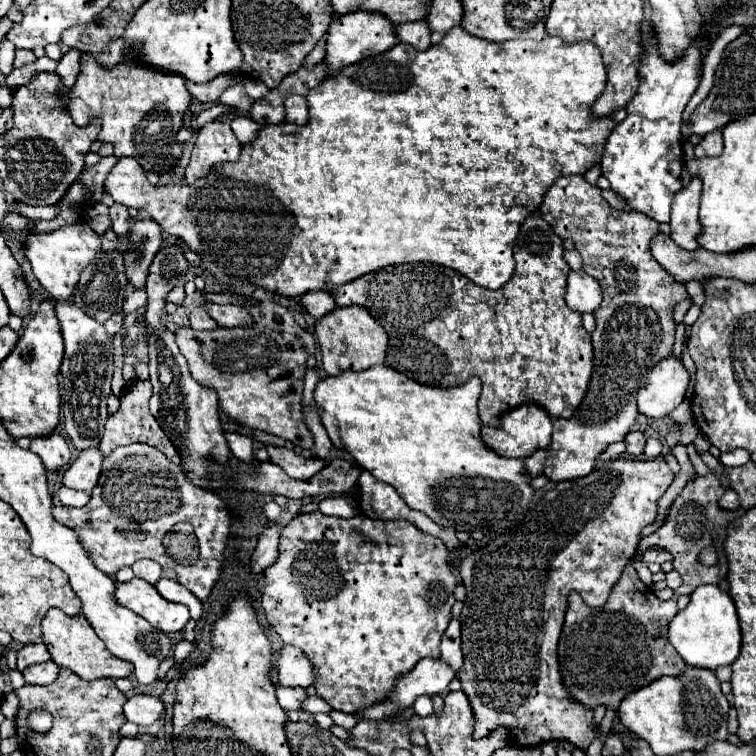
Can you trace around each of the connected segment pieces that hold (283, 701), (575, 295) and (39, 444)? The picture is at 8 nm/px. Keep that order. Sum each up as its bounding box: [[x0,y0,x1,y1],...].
[[276,684,306,712],[566,270,602,312],[30,432,72,472]]

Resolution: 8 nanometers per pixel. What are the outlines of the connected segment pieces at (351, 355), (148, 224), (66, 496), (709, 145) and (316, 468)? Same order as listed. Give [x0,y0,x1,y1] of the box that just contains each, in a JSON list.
[[316,306,388,376],[124,220,162,288],[58,488,90,508],[696,132,722,158],[266,446,326,480]]

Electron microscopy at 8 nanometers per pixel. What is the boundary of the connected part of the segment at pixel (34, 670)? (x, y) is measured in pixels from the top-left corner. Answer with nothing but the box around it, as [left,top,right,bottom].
[22,660,58,684]

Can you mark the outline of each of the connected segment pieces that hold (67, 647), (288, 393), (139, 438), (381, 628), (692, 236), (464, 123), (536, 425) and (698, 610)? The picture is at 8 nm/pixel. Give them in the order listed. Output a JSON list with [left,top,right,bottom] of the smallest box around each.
[[42,608,132,680],[176,300,314,450],[100,382,180,464],[262,510,456,714],[670,176,702,250],[104,26,616,296],[482,404,552,458],[668,586,740,670]]

